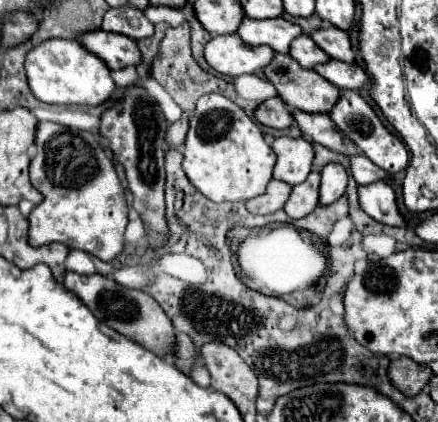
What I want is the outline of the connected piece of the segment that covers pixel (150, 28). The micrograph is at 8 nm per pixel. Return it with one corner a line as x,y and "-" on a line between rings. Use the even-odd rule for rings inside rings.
132,7
108,9
104,15
102,29
126,35
134,41
146,39
154,33
154,25
146,19
146,15
140,9
132,9

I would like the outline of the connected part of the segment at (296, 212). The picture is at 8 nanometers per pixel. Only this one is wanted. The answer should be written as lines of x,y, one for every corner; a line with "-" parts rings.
312,171
308,179
296,187
284,205
284,211
292,219
302,219
304,215
312,213
318,207
318,187
320,187
320,173

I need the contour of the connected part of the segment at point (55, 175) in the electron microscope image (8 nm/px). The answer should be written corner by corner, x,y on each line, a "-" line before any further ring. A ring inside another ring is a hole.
40,123
36,133
36,155
30,163
30,181
44,195
44,201
28,215
28,243
32,247
58,241
70,249
96,255
102,261
112,261
122,251
128,203
122,195
112,159
98,147
92,133
86,131
82,135
82,131

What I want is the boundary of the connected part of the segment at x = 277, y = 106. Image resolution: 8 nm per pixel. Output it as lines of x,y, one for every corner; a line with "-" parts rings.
272,97
260,103
258,109
254,111
254,117
260,125
272,129
286,129
292,125
292,113
288,111
288,107
282,103
280,97

